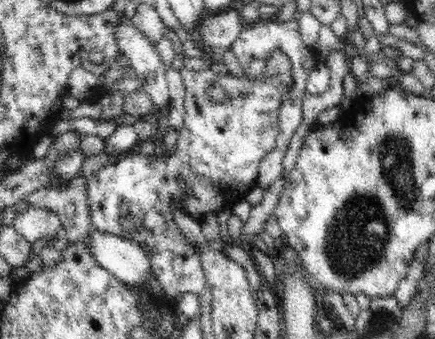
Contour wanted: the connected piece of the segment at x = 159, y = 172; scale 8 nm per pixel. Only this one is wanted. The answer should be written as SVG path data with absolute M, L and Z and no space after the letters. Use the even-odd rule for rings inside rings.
M280 49L271 53L263 78L217 75L212 69L191 70L185 66L185 61L181 61L183 56L175 59L175 65L186 86L184 123L178 131L175 151L162 157L145 155L138 150L127 152L112 158L107 165L88 177L87 185L90 222L93 227L143 246L151 254L151 271L155 271L163 291L174 298L187 292L200 294L207 285L201 256L175 222L173 203L200 223L206 214L224 210L243 198L255 186L261 160L276 146L282 118L280 107L288 100L287 91L293 85L291 61ZM211 81L229 89L231 99L227 103L215 103L205 95L205 89Z

